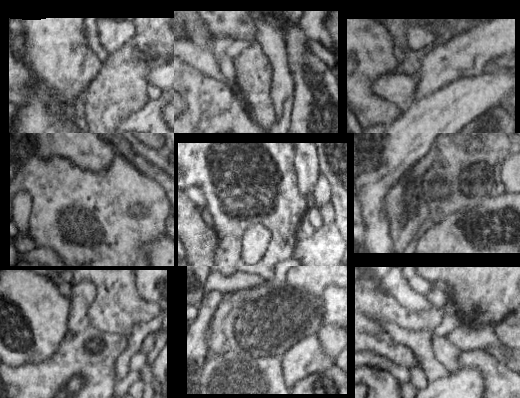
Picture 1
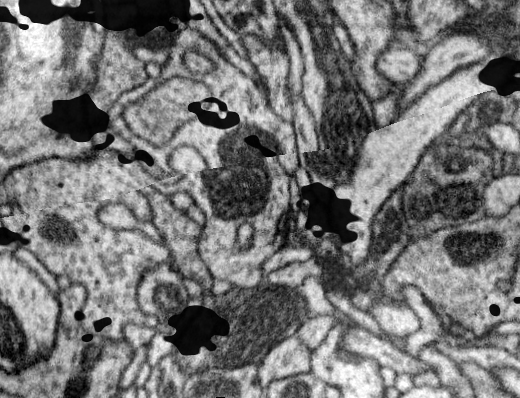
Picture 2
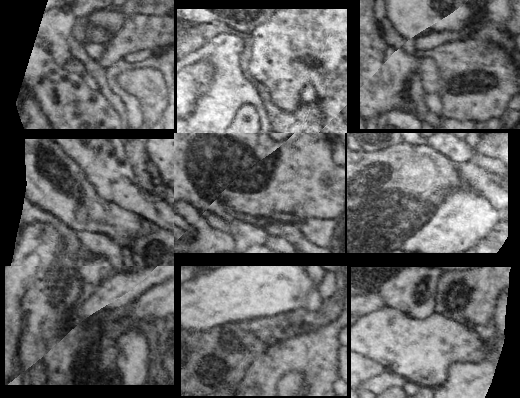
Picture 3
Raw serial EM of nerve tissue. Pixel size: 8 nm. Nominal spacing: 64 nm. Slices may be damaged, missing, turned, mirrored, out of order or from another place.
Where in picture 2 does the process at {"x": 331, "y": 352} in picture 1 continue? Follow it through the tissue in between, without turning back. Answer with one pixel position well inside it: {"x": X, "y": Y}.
{"x": 312, "y": 333}

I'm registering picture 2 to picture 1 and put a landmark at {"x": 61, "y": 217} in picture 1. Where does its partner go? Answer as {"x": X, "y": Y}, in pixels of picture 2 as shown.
{"x": 33, "y": 218}

